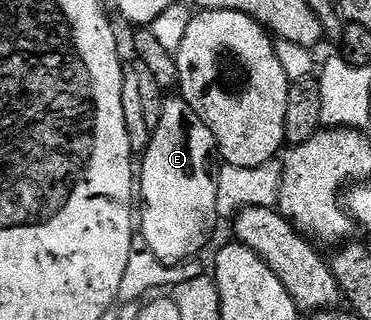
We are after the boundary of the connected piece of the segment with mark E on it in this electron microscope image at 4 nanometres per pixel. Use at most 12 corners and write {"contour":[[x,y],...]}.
{"contour":[[165,98],[142,152],[138,231],[187,263],[216,227],[216,138]]}

